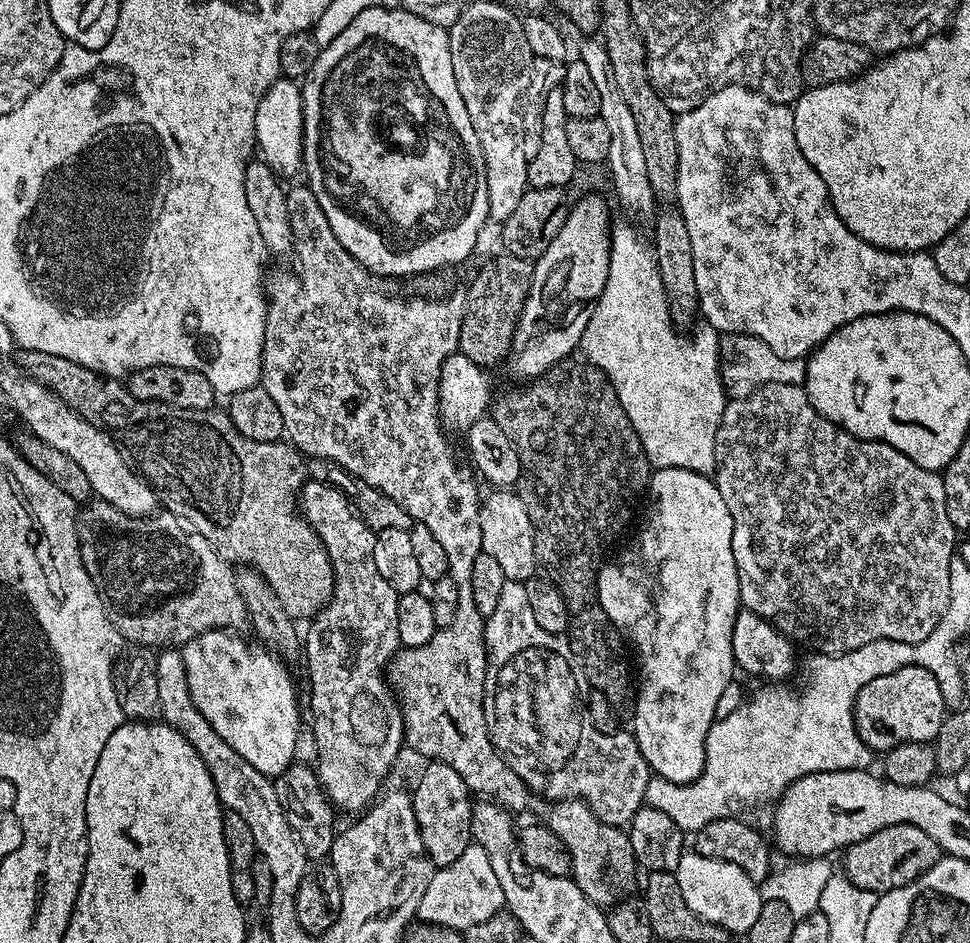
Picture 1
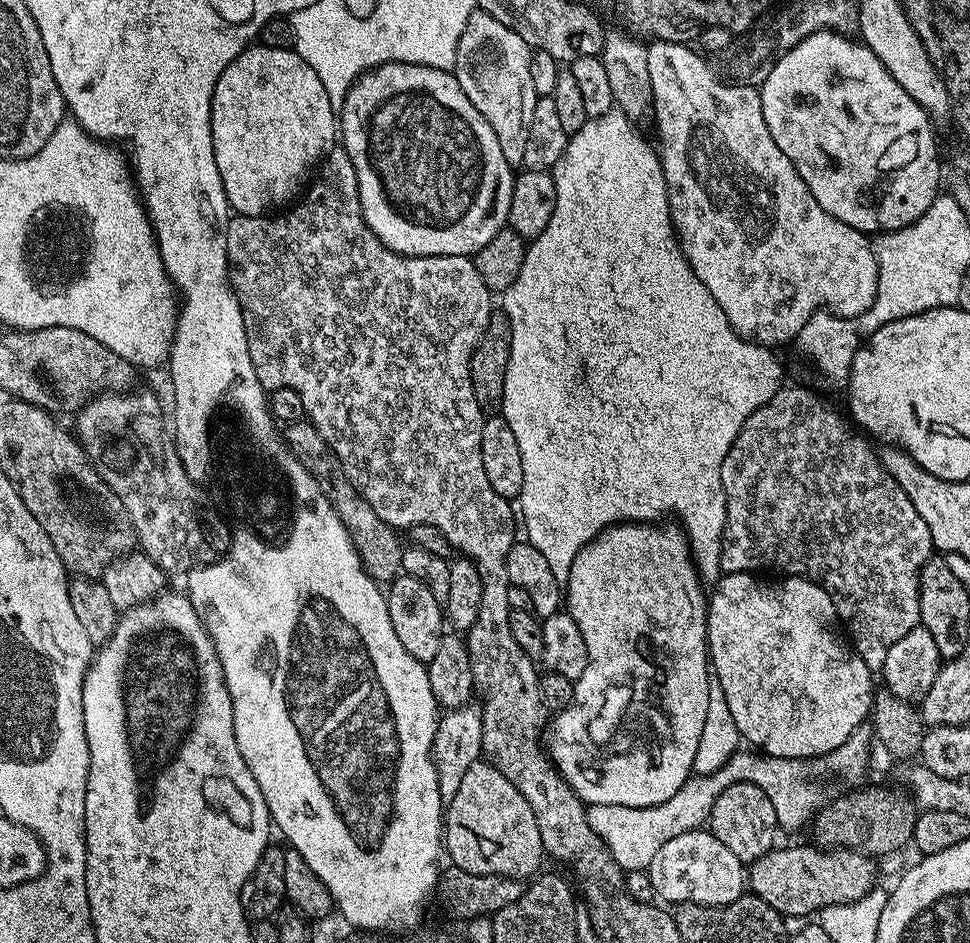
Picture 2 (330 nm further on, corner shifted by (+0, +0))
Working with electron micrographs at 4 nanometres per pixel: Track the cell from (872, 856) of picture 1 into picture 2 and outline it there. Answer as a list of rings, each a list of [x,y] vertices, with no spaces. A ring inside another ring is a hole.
[[[796,844],[793,848],[773,847],[772,851],[767,852],[762,858],[753,860],[747,869],[746,884],[751,895],[762,898],[762,902],[774,906],[774,910],[778,910],[781,916],[804,915],[811,917],[817,910],[829,908],[831,904],[849,904],[872,891],[877,883],[877,865],[863,852],[851,852],[848,848],[825,850],[819,846],[805,844]]]

